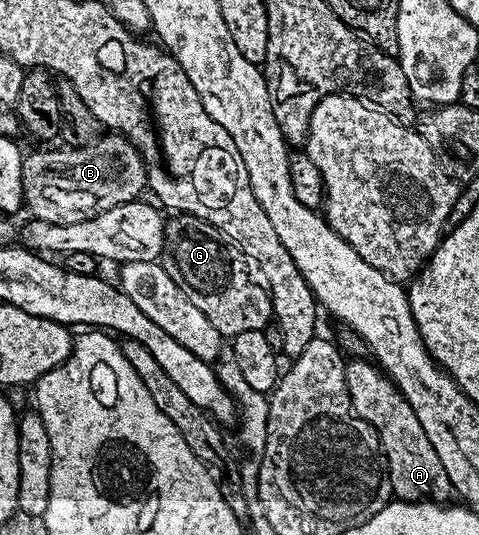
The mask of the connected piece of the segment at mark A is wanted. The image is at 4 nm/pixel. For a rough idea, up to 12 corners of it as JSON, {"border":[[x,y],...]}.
{"border":[[347,361],[352,411],[380,436],[398,500],[453,499],[418,414],[375,363]]}

